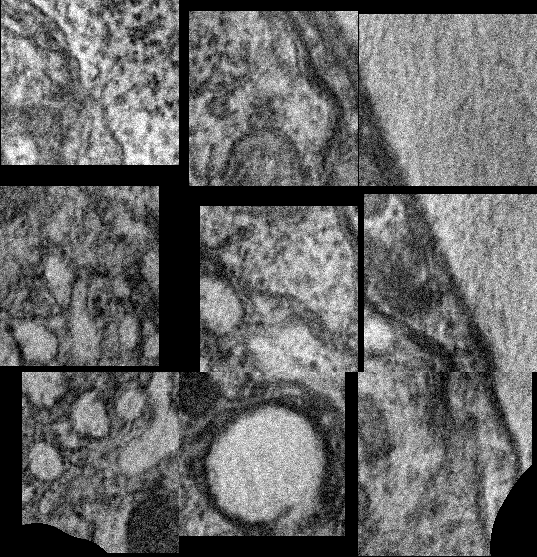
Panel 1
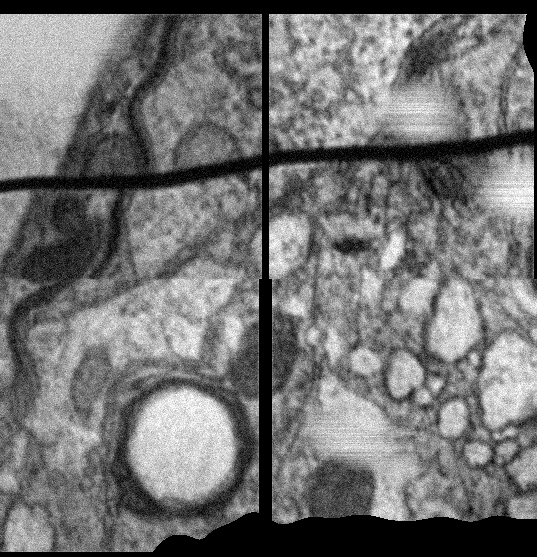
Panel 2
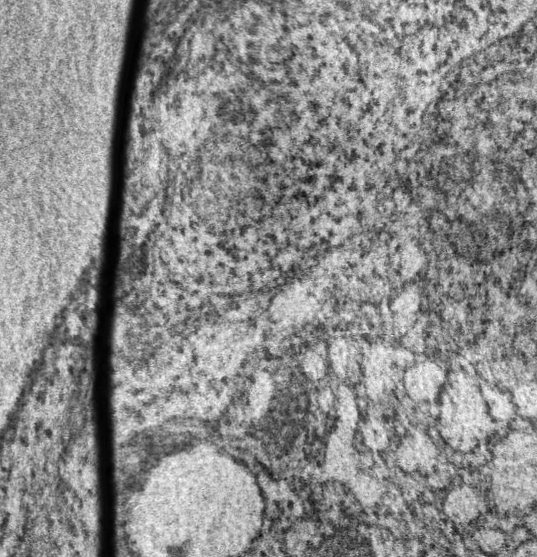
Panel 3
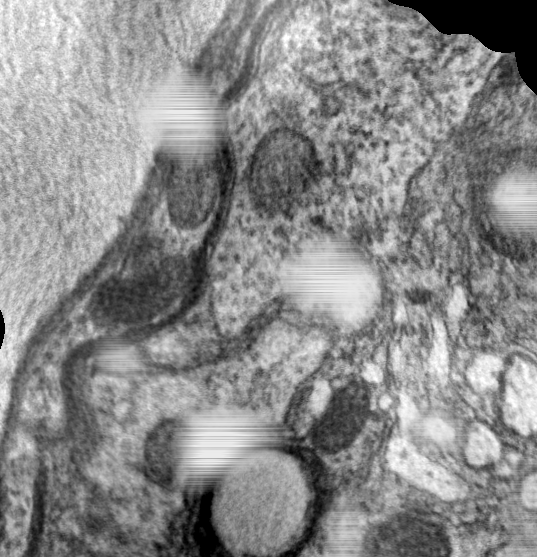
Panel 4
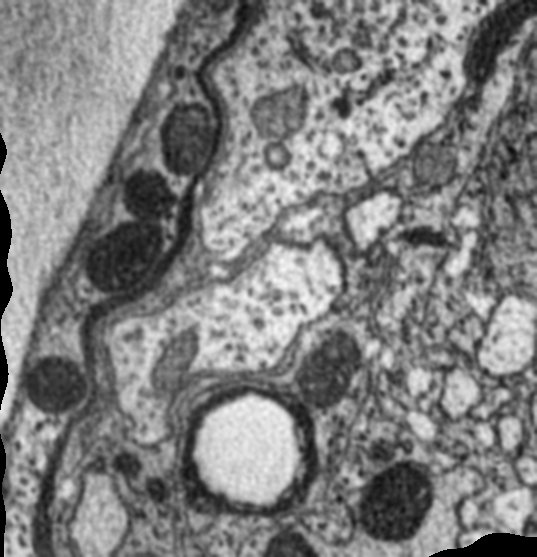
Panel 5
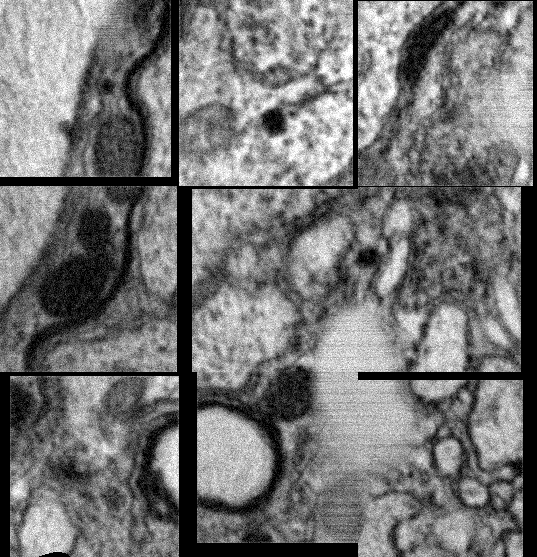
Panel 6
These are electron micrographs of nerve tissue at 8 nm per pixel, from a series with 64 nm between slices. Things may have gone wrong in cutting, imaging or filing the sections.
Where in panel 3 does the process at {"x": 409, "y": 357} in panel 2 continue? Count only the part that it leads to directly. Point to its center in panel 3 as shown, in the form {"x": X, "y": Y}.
{"x": 416, "y": 453}

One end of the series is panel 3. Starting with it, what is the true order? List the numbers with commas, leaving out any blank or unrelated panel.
3, 1, 4, 2, 6, 5

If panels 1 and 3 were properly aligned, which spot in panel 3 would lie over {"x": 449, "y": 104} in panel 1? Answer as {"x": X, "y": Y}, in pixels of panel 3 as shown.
{"x": 79, "y": 99}

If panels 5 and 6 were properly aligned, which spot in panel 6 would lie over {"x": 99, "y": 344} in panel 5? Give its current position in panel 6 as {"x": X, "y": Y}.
{"x": 41, "y": 362}

